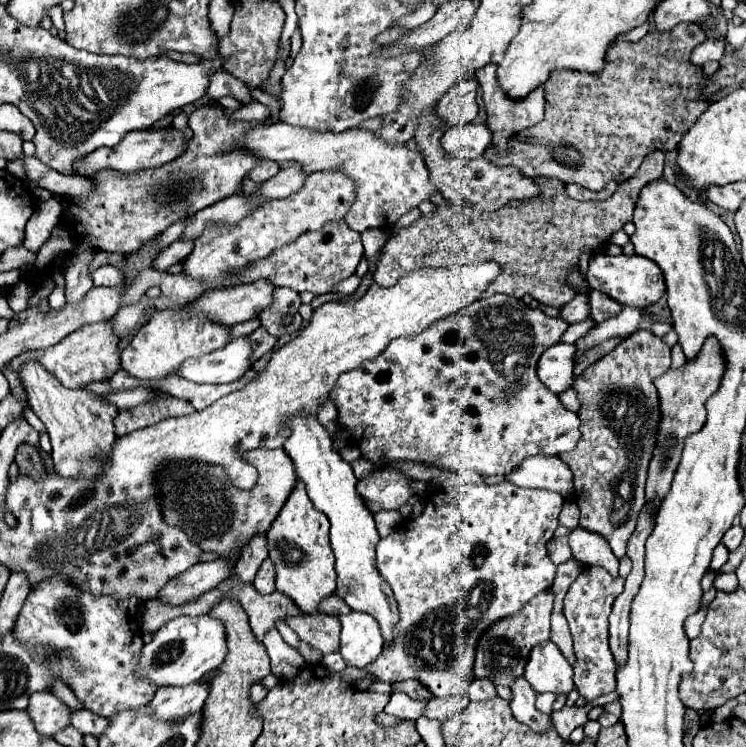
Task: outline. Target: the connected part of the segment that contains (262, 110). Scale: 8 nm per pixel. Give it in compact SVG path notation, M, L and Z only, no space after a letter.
M251 103L251 105L243 105L239 111L235 111L235 115L225 115L229 121L263 121L265 117L269 117L269 109L263 103Z

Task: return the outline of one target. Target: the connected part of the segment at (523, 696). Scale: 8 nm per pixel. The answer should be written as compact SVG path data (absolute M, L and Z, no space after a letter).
M519 677L513 687L513 701L511 701L511 711L519 723L531 727L533 731L549 731L553 727L551 715L545 715L535 709L535 691L527 683L525 677Z

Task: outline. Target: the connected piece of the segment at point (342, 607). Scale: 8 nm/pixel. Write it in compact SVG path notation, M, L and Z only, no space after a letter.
M331 595L327 599L323 599L323 603L319 603L319 613L325 613L325 615L343 615L343 613L349 613L351 609L347 607L347 603L343 599L339 599L337 595Z

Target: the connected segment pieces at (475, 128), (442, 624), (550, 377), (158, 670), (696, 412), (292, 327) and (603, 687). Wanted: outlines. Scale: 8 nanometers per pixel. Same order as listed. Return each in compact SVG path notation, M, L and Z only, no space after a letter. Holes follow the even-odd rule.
M459 125L447 129L441 137L443 151L453 159L477 159L491 143L491 131L487 125Z
M503 481L497 485L457 483L437 489L429 499L421 515L405 521L377 543L377 569L395 593L401 619L391 647L383 649L367 671L389 683L417 679L435 697L465 695L473 679L475 645L481 633L491 623L517 613L531 597L553 583L555 565L547 555L545 543L559 525L557 517L563 507L563 497L553 491L515 487ZM425 641L429 643L429 651L423 649Z
M557 343L555 347L549 347L537 365L537 375L543 381L543 385L553 393L563 393L573 387L573 365L575 365L577 347Z
M209 615L177 617L165 623L159 631L155 631L151 643L143 645L143 651L137 659L137 673L143 679L149 679L157 689L169 685L189 685L219 667L225 655L227 643L221 621Z
M707 339L701 353L695 359L687 361L681 369L677 369L677 371L669 369L665 375L655 379L663 419L659 423L655 455L651 457L651 463L649 463L649 475L647 475L647 483L645 483L645 507L657 509L661 505L661 501L665 499L665 495L671 487L671 481L673 481L673 473L681 459L683 441L687 435L697 433L703 427L703 423L707 419L705 401L717 391L723 371L725 371L725 361L723 361L721 347L717 345L715 339Z
M275 289L273 293L273 305L267 307L259 319L261 325L271 331L271 335L275 337L283 337L283 335L293 335L301 329L301 315L299 315L299 307L301 307L301 297L297 291L293 289Z
M585 567L581 575L571 583L567 595L565 595L565 619L571 629L573 637L573 653L575 653L575 663L573 663L573 681L575 689L579 691L581 697L587 701L595 701L597 697L615 691L615 661L609 651L609 615L611 615L611 605L617 595L623 591L625 579L617 577L613 579L607 569L603 567Z

